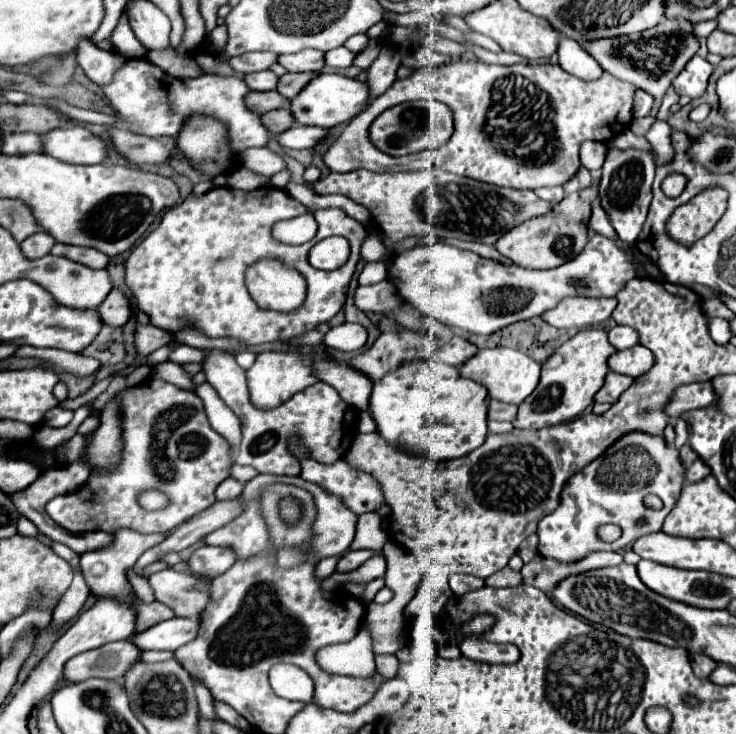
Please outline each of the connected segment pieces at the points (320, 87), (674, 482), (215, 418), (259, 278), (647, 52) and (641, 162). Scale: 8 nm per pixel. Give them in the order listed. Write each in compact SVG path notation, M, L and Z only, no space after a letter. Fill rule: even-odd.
M318 75L312 79L298 97L290 101L290 111L300 125L316 125L316 127L326 127L332 129L336 125L348 123L352 117L362 113L368 105L370 99L370 87L358 79L350 79L346 75Z
M644 433L624 435L602 457L570 477L558 509L538 523L538 553L558 563L578 563L590 551L620 551L638 537L660 531L664 517L674 507L684 485L684 473L680 473L676 453L674 447L666 447L662 437L648 437ZM650 493L662 499L664 507L660 511L644 507L642 497ZM604 523L620 525L622 537L614 543L602 543L596 537L596 525Z
M202 383L196 387L196 395L202 399L208 421L212 425L212 429L222 435L234 449L240 445L240 421L238 417L232 413L232 409L228 409L224 405L224 401L220 401L220 397L216 397L216 391L208 385Z
M264 259L246 273L246 285L252 299L263 310L296 311L306 297L304 277L276 259Z
M660 21L660 25L644 31L644 33L632 33L630 37L612 37L612 39L600 39L590 41L586 45L588 53L600 63L602 69L608 69L614 77L620 77L628 83L638 85L642 91L650 91L654 97L654 117L660 109L662 97L666 89L672 85L672 79L684 69L684 65L694 57L698 51L698 41L692 35L692 23L690 21Z
M618 149L608 151L600 171L598 197L604 211L610 217L612 227L616 229L618 239L622 239L624 243L634 243L644 225L644 217L652 201L652 191L650 191L652 181L654 181L654 161L650 153L636 151L636 149L626 149L624 153L620 153Z

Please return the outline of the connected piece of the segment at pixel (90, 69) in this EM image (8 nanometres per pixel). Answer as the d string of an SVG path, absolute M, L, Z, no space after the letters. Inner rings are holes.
M88 41L80 43L78 65L98 85L104 85L104 81L110 81L112 73L122 65L122 61L124 61L124 57L116 55L114 51L98 49L96 45L92 45Z

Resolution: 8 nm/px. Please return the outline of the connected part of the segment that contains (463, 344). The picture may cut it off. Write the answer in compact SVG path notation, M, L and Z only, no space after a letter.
M454 337L452 341L448 341L446 345L442 345L440 349L438 349L438 359L440 361L444 361L444 363L448 363L448 365L452 365L452 367L462 367L472 355L476 355L476 351L478 351L478 347L476 345L472 345L472 343L468 343L466 339L462 339L462 337Z

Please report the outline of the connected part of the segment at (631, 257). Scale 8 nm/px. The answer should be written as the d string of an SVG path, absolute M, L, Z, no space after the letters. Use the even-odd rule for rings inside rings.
M594 233L590 237L588 245L584 247L584 251L576 259L572 259L560 267L546 269L546 271L524 269L514 263L506 265L500 261L484 259L472 251L464 251L464 249L456 249L452 245L436 243L436 245L428 245L428 247L422 245L422 247L414 247L414 249L398 253L388 267L388 279L396 285L398 295L406 303L410 303L416 311L420 311L422 315L428 315L440 323L446 323L450 327L458 327L458 329L474 333L474 335L490 335L510 323L540 317L542 313L554 309L566 297L578 297L578 295L580 297L614 297L626 285L628 279L638 275L638 267L642 267L650 277L663 275L653 263L642 263L638 259L638 255L632 251L632 247L628 247L628 251L624 251L616 245L614 239Z

